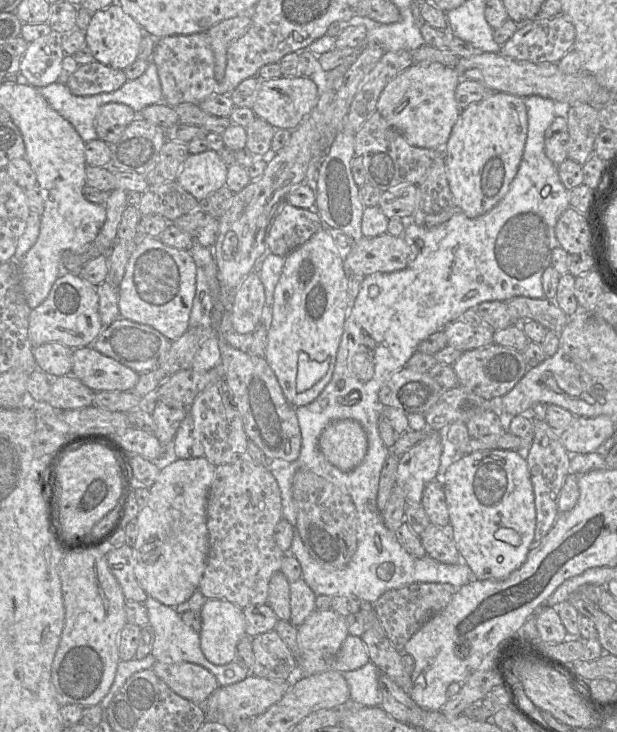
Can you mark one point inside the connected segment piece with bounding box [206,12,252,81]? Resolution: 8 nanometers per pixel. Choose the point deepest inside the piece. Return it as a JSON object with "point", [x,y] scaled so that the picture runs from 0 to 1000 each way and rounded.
{"point":[358,48]}

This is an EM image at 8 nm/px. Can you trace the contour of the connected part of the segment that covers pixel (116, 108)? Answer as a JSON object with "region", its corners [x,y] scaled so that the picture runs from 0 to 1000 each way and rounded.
{"region":[[[203,142],[165,143],[154,163],[157,189],[175,197],[188,194],[203,175],[222,160],[224,154]]]}

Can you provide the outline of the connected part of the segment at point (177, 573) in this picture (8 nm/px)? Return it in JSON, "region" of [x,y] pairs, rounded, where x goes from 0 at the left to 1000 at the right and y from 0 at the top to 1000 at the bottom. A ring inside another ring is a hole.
{"region":[[[331,623],[280,626],[259,641],[238,686],[219,706],[219,790],[240,816],[269,828],[285,828],[321,806],[337,757],[334,690],[348,638]]]}

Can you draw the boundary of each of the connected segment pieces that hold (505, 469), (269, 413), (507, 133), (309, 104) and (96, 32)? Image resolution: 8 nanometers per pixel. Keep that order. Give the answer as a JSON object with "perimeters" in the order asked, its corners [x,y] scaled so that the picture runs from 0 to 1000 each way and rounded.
{"perimeters":[[[[784,615],[742,623],[724,639],[718,652],[718,667],[728,701],[728,716],[734,724],[733,738],[746,757],[747,766],[760,775],[770,791],[814,792],[840,777],[851,766],[859,750],[865,745],[869,720],[869,695],[865,671],[851,622],[838,615]]],[[[353,458],[363,503],[363,520],[371,529],[402,600],[417,608],[434,627],[454,626],[475,631],[488,616],[489,597],[480,557],[462,544],[442,505],[428,488],[402,484],[373,473]]],[[[799,126],[750,149],[721,198],[721,232],[741,287],[771,298],[796,287],[823,262],[840,234],[854,189],[849,134]]],[[[478,102],[439,107],[425,109],[407,149],[417,161],[429,164],[446,175],[473,176],[494,164],[511,146],[515,133],[515,113],[504,105]]],[[[193,4],[149,19],[138,42],[139,60],[149,71],[154,83],[180,93],[199,96],[222,81],[227,59],[233,49],[232,38],[206,18]]]]}

